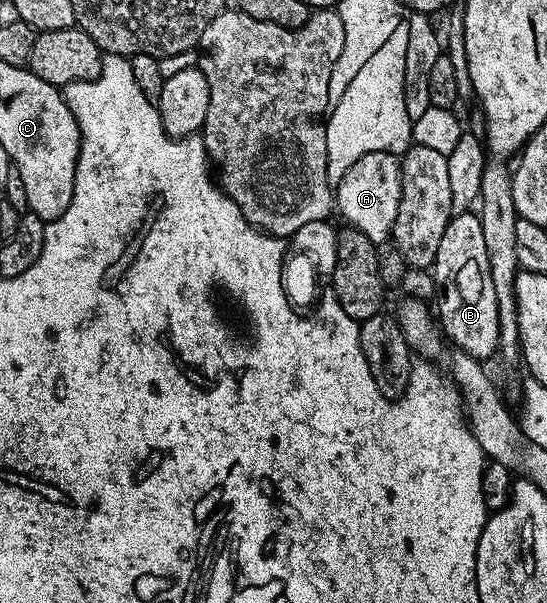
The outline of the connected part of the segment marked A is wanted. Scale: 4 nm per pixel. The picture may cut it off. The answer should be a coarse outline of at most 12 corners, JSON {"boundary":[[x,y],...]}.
{"boundary":[[394,152],[357,158],[333,192],[337,212],[376,246],[401,202]]}

